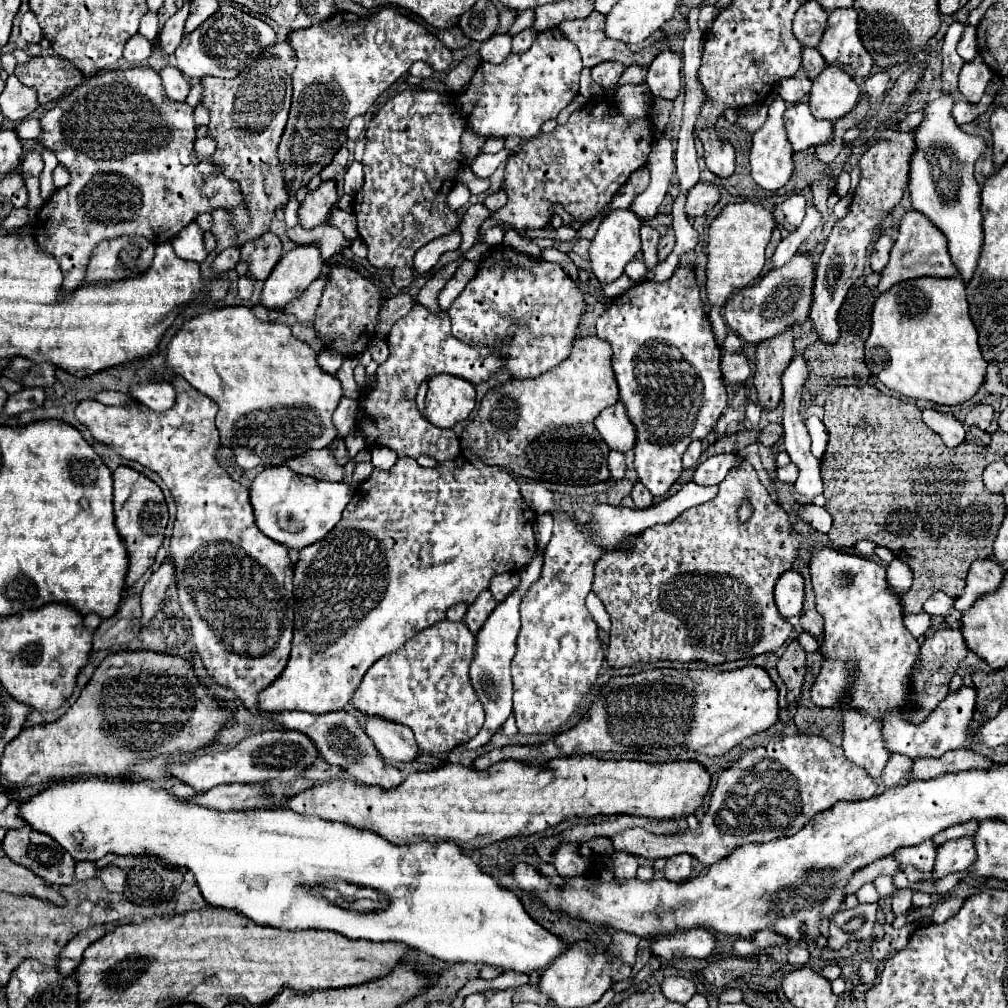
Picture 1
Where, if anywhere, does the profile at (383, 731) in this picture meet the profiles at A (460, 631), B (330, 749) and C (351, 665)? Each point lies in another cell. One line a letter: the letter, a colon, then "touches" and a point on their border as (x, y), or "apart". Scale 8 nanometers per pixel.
A: touches (396, 723)
B: touches (373, 743)
C: apart

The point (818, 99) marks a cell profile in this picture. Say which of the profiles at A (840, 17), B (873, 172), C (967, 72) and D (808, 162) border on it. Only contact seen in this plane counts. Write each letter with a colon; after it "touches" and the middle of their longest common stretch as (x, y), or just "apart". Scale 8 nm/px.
A: touches (843, 71)
B: apart
C: apart
D: apart

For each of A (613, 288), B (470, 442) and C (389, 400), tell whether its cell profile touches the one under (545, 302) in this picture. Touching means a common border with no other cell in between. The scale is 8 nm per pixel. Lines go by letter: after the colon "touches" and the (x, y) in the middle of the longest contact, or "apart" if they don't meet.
A: apart
B: touches (548, 369)
C: touches (465, 341)

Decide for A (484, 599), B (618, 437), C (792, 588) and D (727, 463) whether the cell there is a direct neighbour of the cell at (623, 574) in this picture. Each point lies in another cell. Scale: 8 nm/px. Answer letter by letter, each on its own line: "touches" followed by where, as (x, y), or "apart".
A: apart
B: apart
C: touches (773, 593)
D: touches (730, 470)

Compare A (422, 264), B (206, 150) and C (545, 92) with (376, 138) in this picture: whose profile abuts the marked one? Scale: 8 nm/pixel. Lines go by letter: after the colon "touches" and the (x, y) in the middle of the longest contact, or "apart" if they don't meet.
A: touches (427, 243)
B: apart
C: touches (459, 111)

